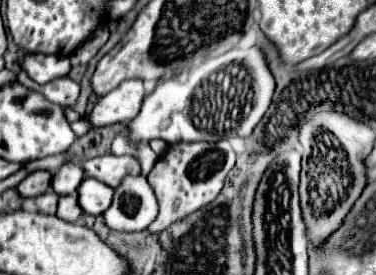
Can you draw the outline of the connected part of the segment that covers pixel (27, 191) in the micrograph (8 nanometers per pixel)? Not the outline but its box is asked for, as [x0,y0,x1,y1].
[16,171,52,199]

